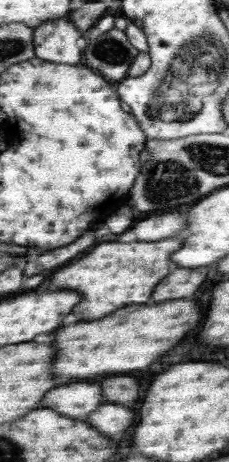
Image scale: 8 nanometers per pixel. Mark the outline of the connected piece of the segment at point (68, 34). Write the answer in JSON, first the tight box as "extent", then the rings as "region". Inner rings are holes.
{"extent":[35,17,84,65],"region":[[[61,17],[59,20],[39,24],[35,29],[35,53],[41,60],[53,63],[77,65],[84,59],[77,39],[84,35],[77,27]]]}

